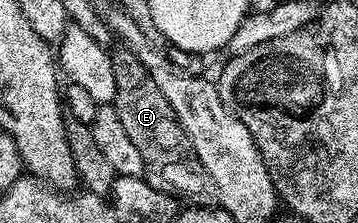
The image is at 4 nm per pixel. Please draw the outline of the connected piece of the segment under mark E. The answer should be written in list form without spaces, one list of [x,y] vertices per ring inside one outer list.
[[[115,50],[112,55],[116,77],[116,97],[112,105],[116,113],[120,113],[120,121],[128,132],[128,138],[136,144],[136,149],[140,149],[140,157],[144,157],[146,175],[167,192],[177,193],[182,197],[190,195],[191,204],[199,207],[215,206],[218,203],[218,190],[214,178],[196,157],[194,146],[179,125],[172,105],[168,105],[164,93],[160,93],[156,81],[152,81],[148,69],[144,69],[133,50],[125,50]]]

